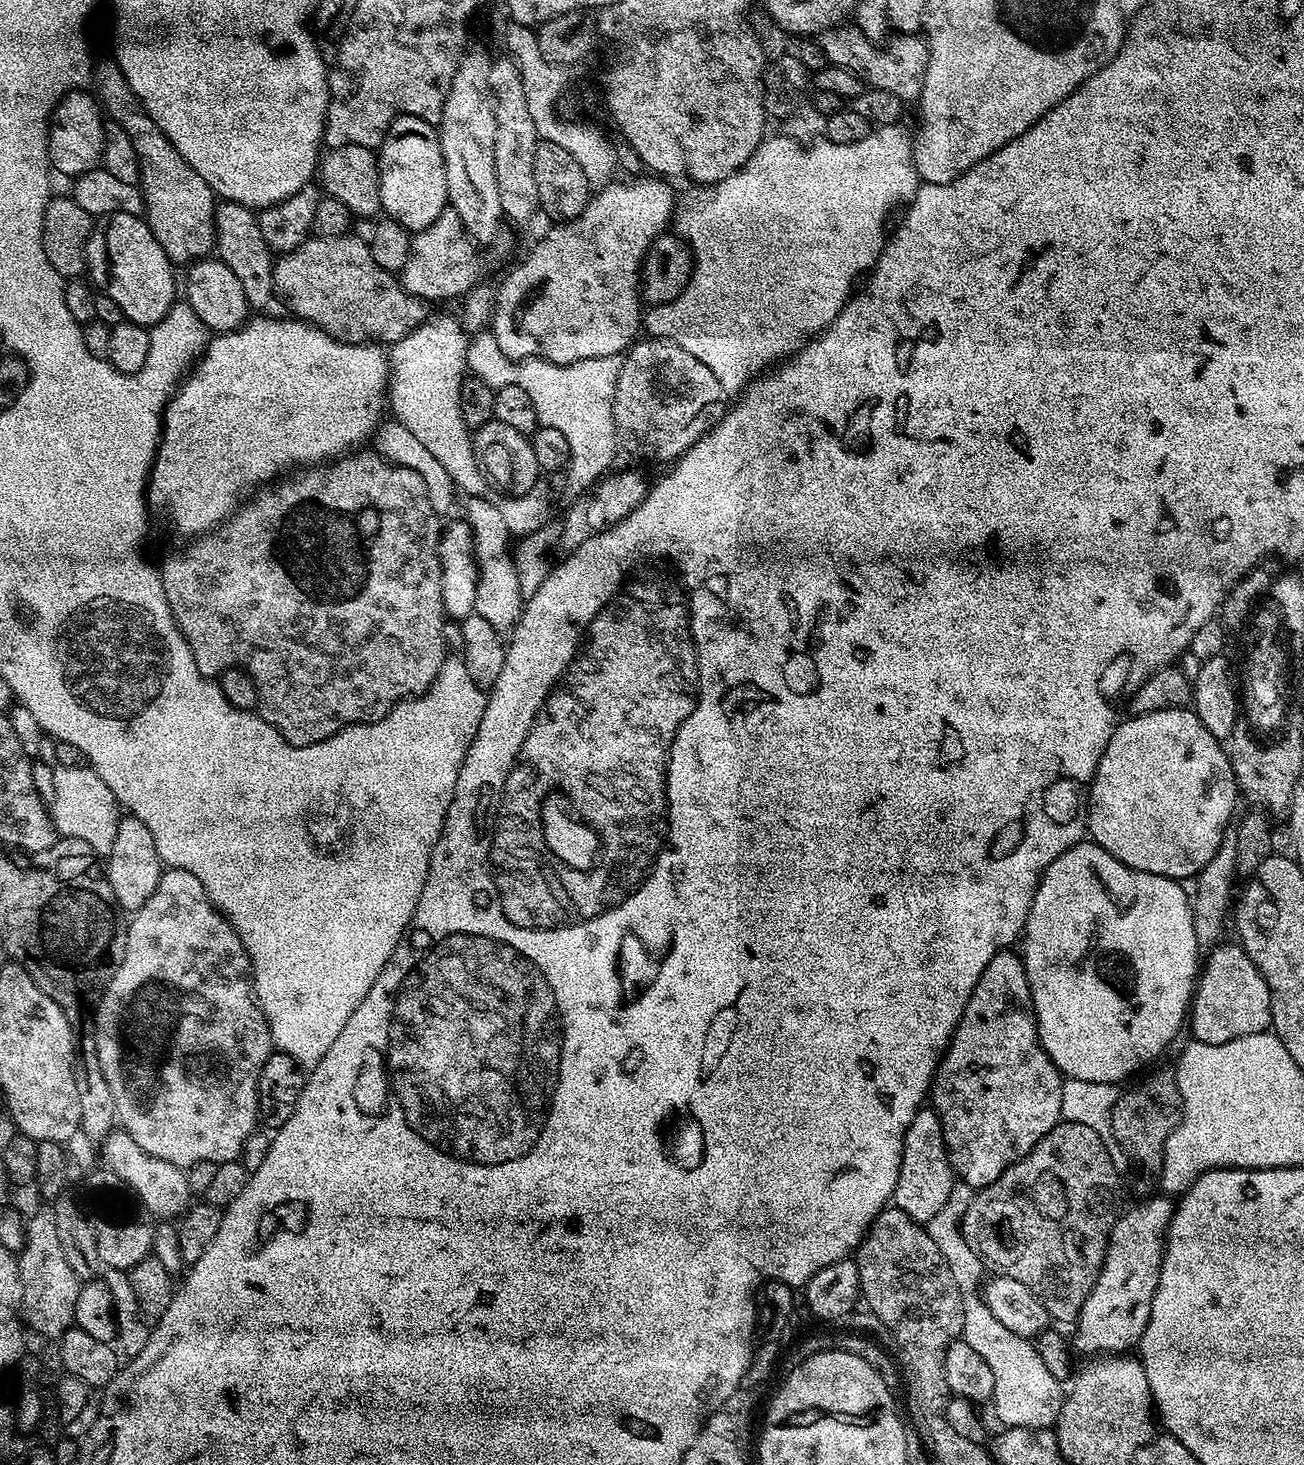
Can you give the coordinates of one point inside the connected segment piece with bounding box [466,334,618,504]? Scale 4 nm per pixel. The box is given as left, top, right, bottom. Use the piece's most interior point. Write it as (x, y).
(566, 397)

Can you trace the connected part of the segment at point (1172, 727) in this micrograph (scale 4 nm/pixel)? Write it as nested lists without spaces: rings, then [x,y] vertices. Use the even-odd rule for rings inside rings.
[[[1171,708],[1170,710],[1151,712],[1145,716],[1132,716],[1125,724],[1124,721],[1117,723],[1116,732],[1110,738],[1110,742],[1096,767],[1096,776],[1091,782],[1086,801],[1088,814],[1086,832],[1095,843],[1106,849],[1115,860],[1124,863],[1127,868],[1137,868],[1140,872],[1168,876],[1171,880],[1184,882],[1187,881],[1187,876],[1195,877],[1214,857],[1219,843],[1222,842],[1224,831],[1228,824],[1233,823],[1232,811],[1236,808],[1236,796],[1238,800],[1238,785],[1229,760],[1229,753],[1226,751],[1225,745],[1217,740],[1214,734],[1210,734],[1210,730],[1206,730],[1203,722],[1196,717],[1195,711],[1188,708]]]

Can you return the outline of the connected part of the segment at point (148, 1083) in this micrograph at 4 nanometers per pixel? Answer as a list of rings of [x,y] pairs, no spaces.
[[[168,868],[161,871],[160,881],[158,886],[154,890],[154,894],[150,894],[150,898],[143,904],[137,912],[131,913],[130,919],[132,920],[128,924],[128,937],[124,940],[124,957],[119,960],[115,965],[114,971],[106,981],[106,987],[103,989],[102,995],[99,997],[98,1003],[94,1008],[94,1019],[96,1021],[96,1041],[98,1042],[98,1058],[96,1059],[98,1065],[99,1075],[102,1077],[102,1084],[108,1087],[108,1092],[112,1095],[112,1104],[116,1107],[116,1112],[120,1115],[123,1131],[129,1133],[132,1136],[134,1142],[141,1148],[147,1150],[153,1156],[159,1157],[162,1160],[172,1161],[177,1165],[183,1165],[183,1160],[192,1160],[197,1156],[200,1160],[216,1160],[215,1162],[232,1162],[237,1159],[244,1151],[244,1143],[246,1138],[250,1138],[252,1133],[257,1131],[258,1128],[258,1098],[256,1097],[256,1091],[258,1090],[258,1078],[260,1077],[260,1071],[262,1066],[266,1062],[266,1058],[274,1050],[272,1042],[272,1034],[270,1031],[269,1021],[264,1019],[263,1012],[260,1011],[260,1005],[257,1004],[255,995],[250,983],[250,965],[248,963],[248,952],[244,948],[243,942],[240,940],[240,935],[234,930],[234,926],[224,917],[224,913],[208,899],[208,894],[205,892],[204,887],[198,882],[198,878],[194,878],[191,874],[186,874],[181,868]]]

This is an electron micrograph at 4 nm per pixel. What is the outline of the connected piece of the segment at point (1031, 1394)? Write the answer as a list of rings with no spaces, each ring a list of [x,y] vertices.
[[[953,1183],[946,1206],[926,1225],[930,1238],[934,1238],[938,1250],[946,1258],[961,1293],[968,1294],[964,1296],[962,1338],[970,1346],[974,1346],[974,1350],[978,1350],[982,1358],[986,1358],[986,1366],[990,1366],[994,1373],[996,1385],[991,1403],[996,1404],[996,1416],[1001,1420],[1000,1424],[1010,1428],[1051,1429],[1057,1423],[1066,1399],[1065,1389],[1060,1389],[1063,1388],[1061,1381],[1056,1380],[1054,1374],[1050,1374],[1050,1370],[1046,1370],[1046,1365],[1038,1355],[1037,1345],[1032,1340],[1023,1340],[1018,1334],[1006,1330],[1006,1326],[1002,1326],[1002,1322],[998,1322],[998,1318],[990,1314],[990,1310],[979,1295],[970,1296],[968,1293],[975,1288],[977,1291],[982,1280],[981,1260],[968,1248],[960,1232],[960,1220],[964,1217],[964,1211],[968,1209],[973,1195],[974,1189],[968,1184]]]

